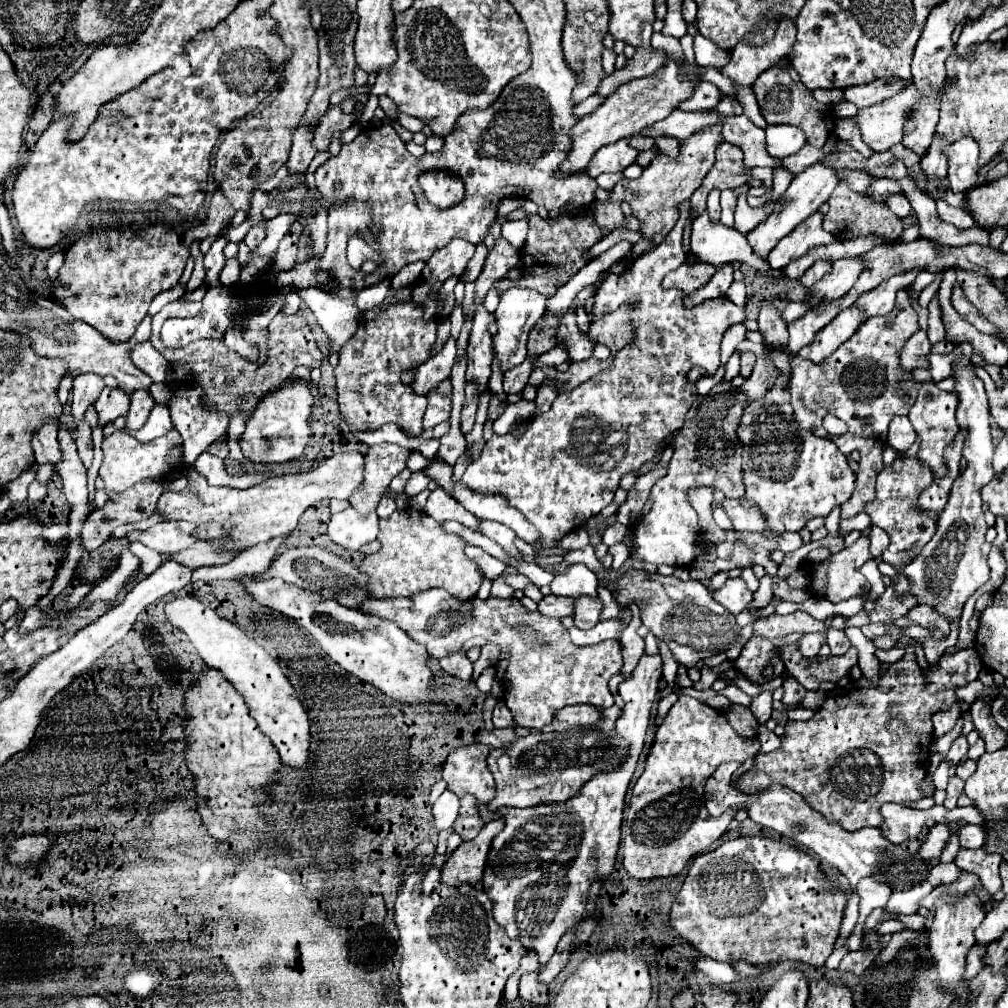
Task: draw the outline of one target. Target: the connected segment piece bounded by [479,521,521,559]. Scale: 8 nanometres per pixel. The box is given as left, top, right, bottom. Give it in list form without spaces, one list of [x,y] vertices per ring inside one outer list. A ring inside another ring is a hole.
[[[481,521],[479,523],[481,527],[481,533],[487,535],[489,539],[493,539],[495,543],[499,543],[503,549],[507,549],[513,557],[521,559],[521,555],[517,553],[517,547],[513,545],[513,539],[515,539],[515,533],[511,533],[511,529],[507,529],[505,525],[501,523],[495,523],[495,521]]]

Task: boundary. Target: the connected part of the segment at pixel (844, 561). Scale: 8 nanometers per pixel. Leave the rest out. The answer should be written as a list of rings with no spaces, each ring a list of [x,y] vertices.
[[[861,535],[855,545],[833,555],[827,569],[827,583],[821,589],[823,599],[831,603],[839,603],[843,599],[869,593],[871,585],[859,571],[861,565],[869,559],[871,559],[871,551],[869,551],[867,535]]]

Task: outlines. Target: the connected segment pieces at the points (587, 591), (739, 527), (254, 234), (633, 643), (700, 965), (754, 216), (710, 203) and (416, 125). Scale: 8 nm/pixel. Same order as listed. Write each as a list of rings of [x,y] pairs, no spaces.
[[[573,565],[567,575],[557,575],[551,583],[551,593],[557,597],[597,597],[599,581],[593,571],[589,571],[585,565]]]
[[[723,499],[721,501],[725,513],[729,515],[735,531],[763,531],[763,515],[759,509],[745,509],[741,507],[739,499]]]
[[[254,226],[248,231],[243,241],[250,250],[253,250],[264,240],[265,236],[266,226],[265,229],[263,229],[261,226]]]
[[[629,607],[632,612],[632,622],[629,623],[627,629],[621,633],[621,649],[623,649],[623,661],[625,661],[625,665],[623,665],[623,675],[629,675],[633,669],[635,669],[635,665],[637,665],[637,661],[641,659],[641,655],[643,655],[643,639],[638,635],[638,629],[642,625],[640,619],[640,611],[639,607]]]
[[[697,955],[695,967],[697,967],[699,971],[703,971],[705,975],[709,975],[713,983],[727,985],[727,983],[733,983],[733,981],[735,981],[735,971],[731,969],[729,963],[719,963],[719,961],[711,959],[711,957]]]
[[[739,195],[739,201],[737,201],[737,209],[735,209],[735,223],[733,223],[733,229],[737,229],[739,233],[747,235],[751,233],[751,229],[755,229],[755,225],[763,223],[771,213],[779,213],[779,205],[783,205],[785,195],[779,195],[777,199],[765,203],[763,207],[749,207],[747,203],[747,195]]]
[[[713,189],[711,193],[709,193],[709,197],[707,197],[707,211],[709,211],[709,215],[711,215],[711,219],[715,219],[715,221],[719,221],[719,215],[721,215],[721,207],[719,207],[719,189]]]
[[[397,113],[395,119],[397,119],[399,125],[403,125],[405,129],[409,129],[411,133],[417,133],[417,131],[421,131],[425,127],[425,123],[419,123],[419,119],[409,117],[409,115],[403,115],[403,113]]]

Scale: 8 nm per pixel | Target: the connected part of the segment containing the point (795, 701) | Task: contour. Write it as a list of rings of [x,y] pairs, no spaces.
[[[787,677],[785,683],[783,683],[783,689],[785,689],[785,695],[783,695],[783,699],[781,699],[783,707],[785,707],[785,709],[789,709],[789,707],[801,707],[801,703],[803,703],[803,699],[805,699],[805,693],[807,693],[805,687],[803,687],[797,679]]]

